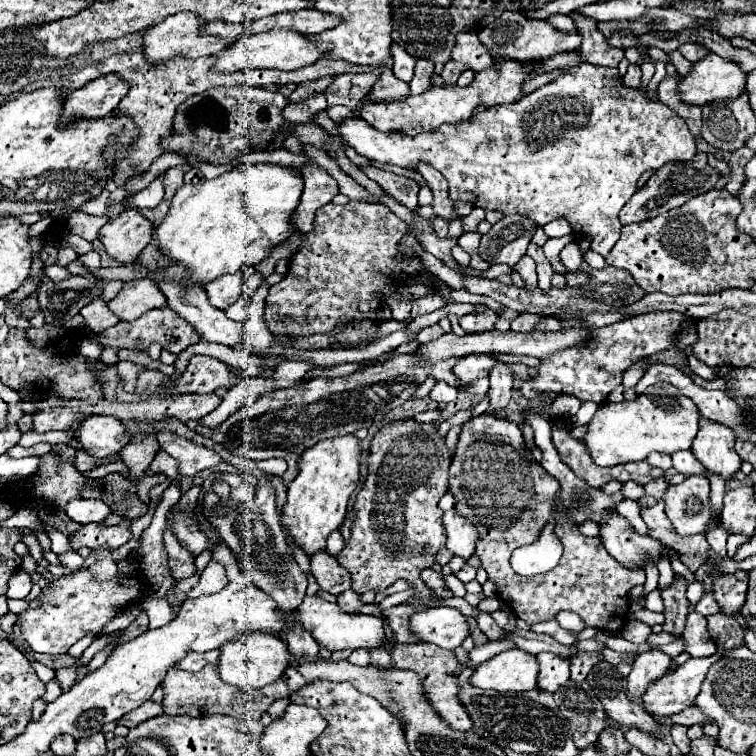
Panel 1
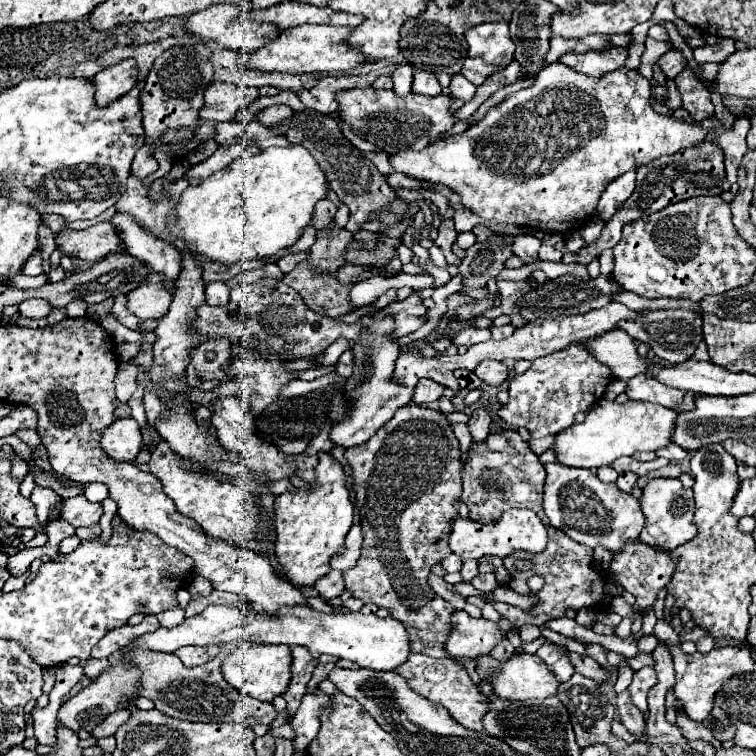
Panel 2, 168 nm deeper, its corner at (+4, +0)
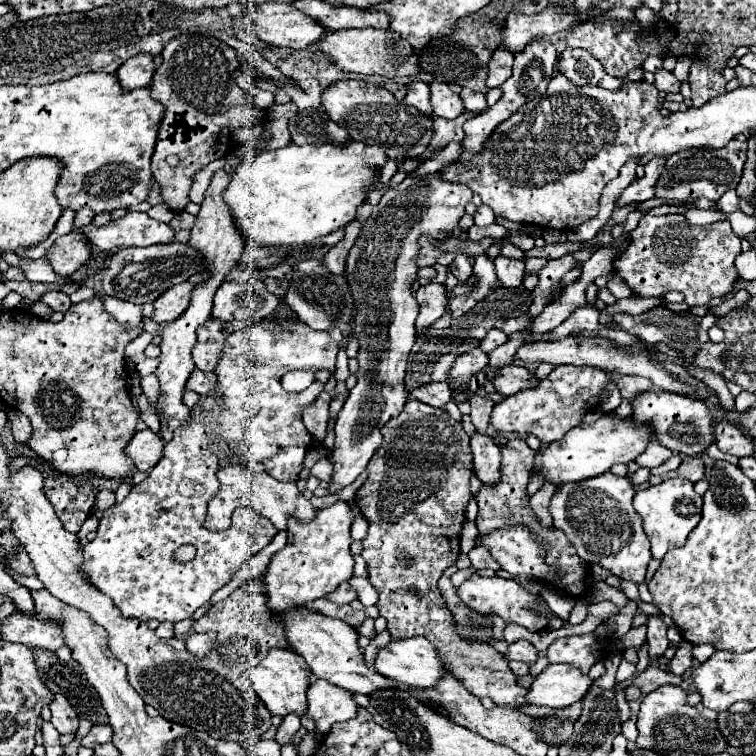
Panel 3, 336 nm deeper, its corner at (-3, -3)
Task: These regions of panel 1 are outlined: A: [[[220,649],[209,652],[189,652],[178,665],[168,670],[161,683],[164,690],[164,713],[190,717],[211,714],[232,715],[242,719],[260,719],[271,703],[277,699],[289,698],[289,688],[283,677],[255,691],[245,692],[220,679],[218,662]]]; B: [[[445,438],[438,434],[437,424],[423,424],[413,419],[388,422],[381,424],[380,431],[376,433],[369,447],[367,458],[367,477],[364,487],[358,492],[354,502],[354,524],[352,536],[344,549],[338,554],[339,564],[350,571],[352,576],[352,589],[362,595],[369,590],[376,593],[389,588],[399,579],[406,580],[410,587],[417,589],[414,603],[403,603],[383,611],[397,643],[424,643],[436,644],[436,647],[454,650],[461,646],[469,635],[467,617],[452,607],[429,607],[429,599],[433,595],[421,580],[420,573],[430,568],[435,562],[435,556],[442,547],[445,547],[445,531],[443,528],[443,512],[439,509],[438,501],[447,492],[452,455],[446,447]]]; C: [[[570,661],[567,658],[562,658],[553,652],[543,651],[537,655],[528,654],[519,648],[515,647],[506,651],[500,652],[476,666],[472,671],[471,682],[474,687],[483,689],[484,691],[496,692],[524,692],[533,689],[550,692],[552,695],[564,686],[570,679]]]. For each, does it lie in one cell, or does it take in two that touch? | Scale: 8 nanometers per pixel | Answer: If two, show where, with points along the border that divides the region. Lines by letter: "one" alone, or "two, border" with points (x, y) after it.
A: two, border (176, 665), (188, 672), (195, 672), (207, 663), (216, 665)
B: two, border (428, 607), (415, 611), (408, 618), (408, 630), (419, 641)
C: two, border (536, 655), (535, 658), (538, 664), (537, 688)

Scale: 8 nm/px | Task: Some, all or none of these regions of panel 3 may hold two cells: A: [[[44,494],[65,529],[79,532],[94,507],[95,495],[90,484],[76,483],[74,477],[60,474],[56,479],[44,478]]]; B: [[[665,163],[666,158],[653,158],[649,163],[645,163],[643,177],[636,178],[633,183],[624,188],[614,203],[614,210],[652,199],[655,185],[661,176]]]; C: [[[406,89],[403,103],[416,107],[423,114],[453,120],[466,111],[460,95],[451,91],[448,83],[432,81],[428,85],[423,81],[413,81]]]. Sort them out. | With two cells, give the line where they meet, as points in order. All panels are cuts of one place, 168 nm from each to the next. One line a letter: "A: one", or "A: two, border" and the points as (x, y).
A: one
B: one
C: two, border (429, 85), (429, 102), (432, 113)

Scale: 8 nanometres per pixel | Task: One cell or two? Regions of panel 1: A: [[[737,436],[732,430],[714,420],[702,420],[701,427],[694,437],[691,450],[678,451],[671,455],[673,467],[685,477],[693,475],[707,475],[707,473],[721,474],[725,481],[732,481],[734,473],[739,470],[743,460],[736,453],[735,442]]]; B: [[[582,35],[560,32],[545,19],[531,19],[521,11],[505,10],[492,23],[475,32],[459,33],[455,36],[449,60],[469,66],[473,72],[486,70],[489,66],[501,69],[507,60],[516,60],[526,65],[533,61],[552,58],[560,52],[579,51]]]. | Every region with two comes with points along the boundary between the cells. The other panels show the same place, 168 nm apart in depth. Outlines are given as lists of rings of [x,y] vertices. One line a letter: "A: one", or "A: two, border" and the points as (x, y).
A: two, border (691, 450), (699, 461), (708, 472)
B: two, border (476, 32), (476, 38), (491, 56), (493, 65)

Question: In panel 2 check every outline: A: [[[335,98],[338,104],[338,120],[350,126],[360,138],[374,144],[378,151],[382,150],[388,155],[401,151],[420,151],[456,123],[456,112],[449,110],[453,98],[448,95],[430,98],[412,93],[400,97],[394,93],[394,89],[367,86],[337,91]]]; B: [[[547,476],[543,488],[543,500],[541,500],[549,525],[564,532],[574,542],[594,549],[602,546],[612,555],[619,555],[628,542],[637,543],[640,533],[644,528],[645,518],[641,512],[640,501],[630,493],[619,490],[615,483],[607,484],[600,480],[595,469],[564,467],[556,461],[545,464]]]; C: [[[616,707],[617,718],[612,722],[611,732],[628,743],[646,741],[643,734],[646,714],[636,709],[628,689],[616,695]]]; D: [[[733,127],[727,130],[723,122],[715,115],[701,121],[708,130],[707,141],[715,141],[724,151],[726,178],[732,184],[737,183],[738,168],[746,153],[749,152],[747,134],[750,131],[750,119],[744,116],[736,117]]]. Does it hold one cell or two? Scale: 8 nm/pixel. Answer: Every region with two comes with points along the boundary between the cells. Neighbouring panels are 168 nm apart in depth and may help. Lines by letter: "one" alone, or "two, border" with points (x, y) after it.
A: one
B: one
C: two, border (618, 717), (618, 720), (637, 739)
D: one

